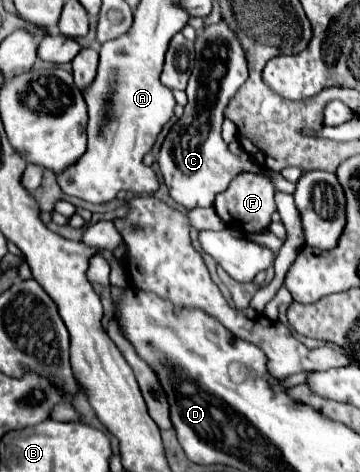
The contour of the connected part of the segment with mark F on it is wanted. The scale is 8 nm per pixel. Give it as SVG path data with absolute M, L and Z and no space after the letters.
M241 173L241 175L237 175L231 181L227 191L217 195L215 209L217 209L217 215L231 229L237 229L237 231L243 231L243 233L259 233L259 231L265 231L269 227L271 215L275 213L275 199L273 199L273 195L275 195L275 187L265 175Z

